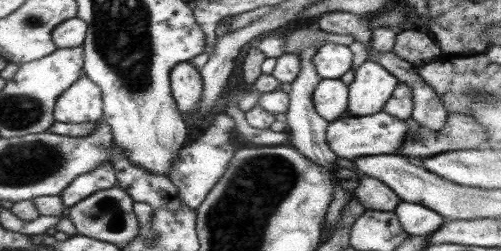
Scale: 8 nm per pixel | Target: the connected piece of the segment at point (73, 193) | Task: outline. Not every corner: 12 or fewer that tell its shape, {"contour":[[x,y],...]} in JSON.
{"contour":[[102,162],[74,178],[60,195],[73,207],[96,191],[116,186],[113,164]]}

